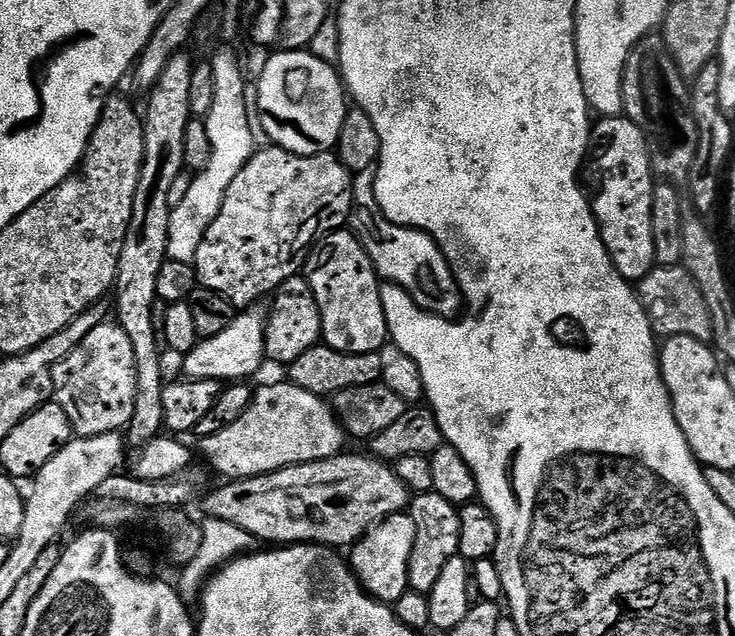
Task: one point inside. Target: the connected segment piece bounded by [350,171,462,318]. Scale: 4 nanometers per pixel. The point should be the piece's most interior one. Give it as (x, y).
(404, 256)

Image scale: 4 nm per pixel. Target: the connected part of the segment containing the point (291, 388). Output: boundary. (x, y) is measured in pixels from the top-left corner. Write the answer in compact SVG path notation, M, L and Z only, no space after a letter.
M291 382L264 384L252 394L246 414L226 430L199 441L204 456L228 480L241 480L258 474L270 474L286 466L318 462L345 451L346 433L331 403L323 396L310 394Z

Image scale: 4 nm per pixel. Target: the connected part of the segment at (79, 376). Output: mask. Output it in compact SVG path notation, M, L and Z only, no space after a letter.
M105 322L94 326L94 330L86 334L83 342L61 364L52 368L52 391L55 403L60 404L62 410L66 410L66 418L70 418L70 426L77 437L110 434L127 429L134 414L136 371L134 346L130 346L126 330L122 330L116 322Z

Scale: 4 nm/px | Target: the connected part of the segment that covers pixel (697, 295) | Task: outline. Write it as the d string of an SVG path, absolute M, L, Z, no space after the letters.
M653 268L646 278L639 281L638 295L644 313L652 323L652 330L657 337L689 336L705 342L712 340L712 319L706 306L706 298L700 292L700 287L688 273L687 268Z

